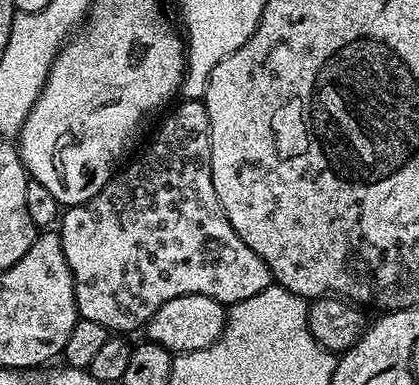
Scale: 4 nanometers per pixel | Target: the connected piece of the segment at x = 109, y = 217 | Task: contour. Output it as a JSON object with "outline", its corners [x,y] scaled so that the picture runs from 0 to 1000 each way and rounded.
{"outline":[[[437,260],[430,268],[430,275],[382,322],[379,340],[372,343],[370,361],[360,369],[360,382],[325,421],[305,418],[282,449],[255,470],[251,488],[241,488],[241,499],[232,499],[232,509],[222,509],[196,535],[162,535],[146,556],[150,590],[138,590],[136,605],[150,636],[155,675],[165,686],[169,714],[179,730],[179,787],[189,803],[191,829],[203,836],[241,842],[258,862],[303,862],[294,857],[308,855],[310,847],[334,844],[332,849],[339,849],[377,810],[384,790],[394,790],[422,769],[477,764],[535,790],[558,790],[585,779],[594,769],[613,769],[652,732],[647,699],[578,623],[558,613],[544,613],[544,618],[532,618],[523,629],[527,548],[504,465],[504,335],[499,332],[494,278],[475,260]]]}

